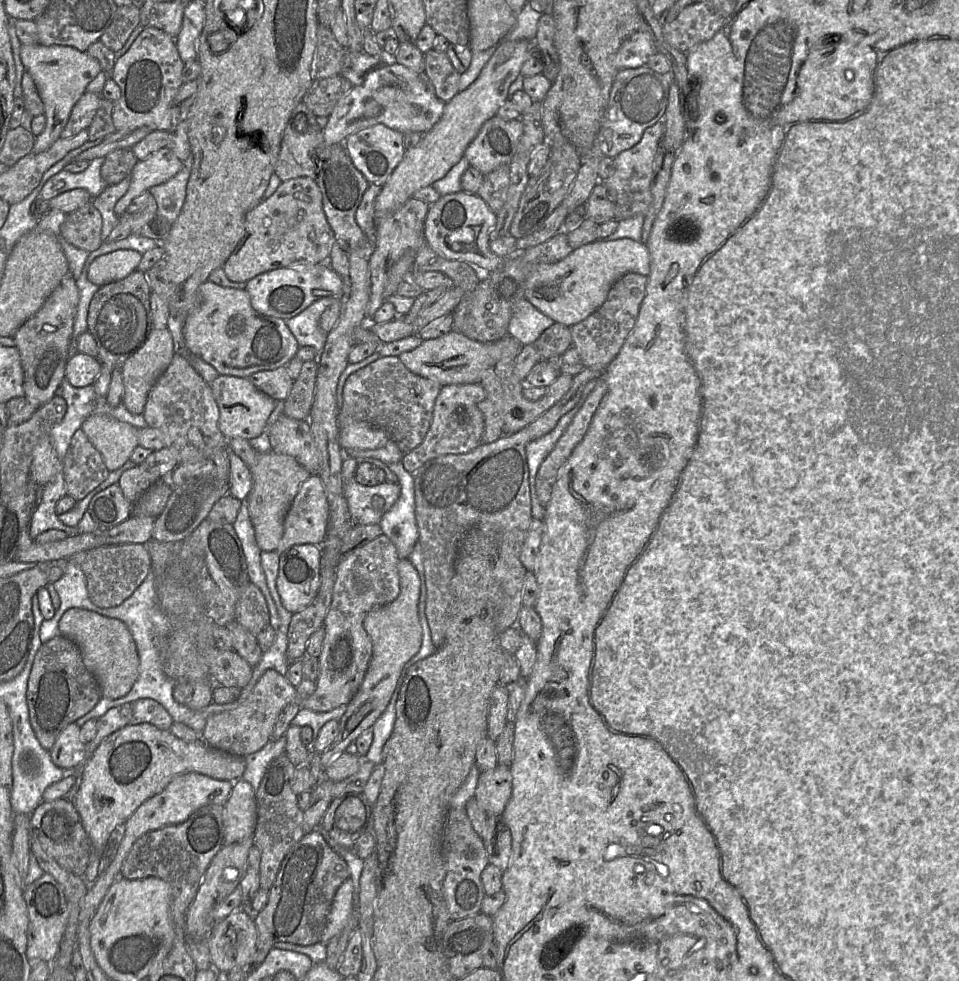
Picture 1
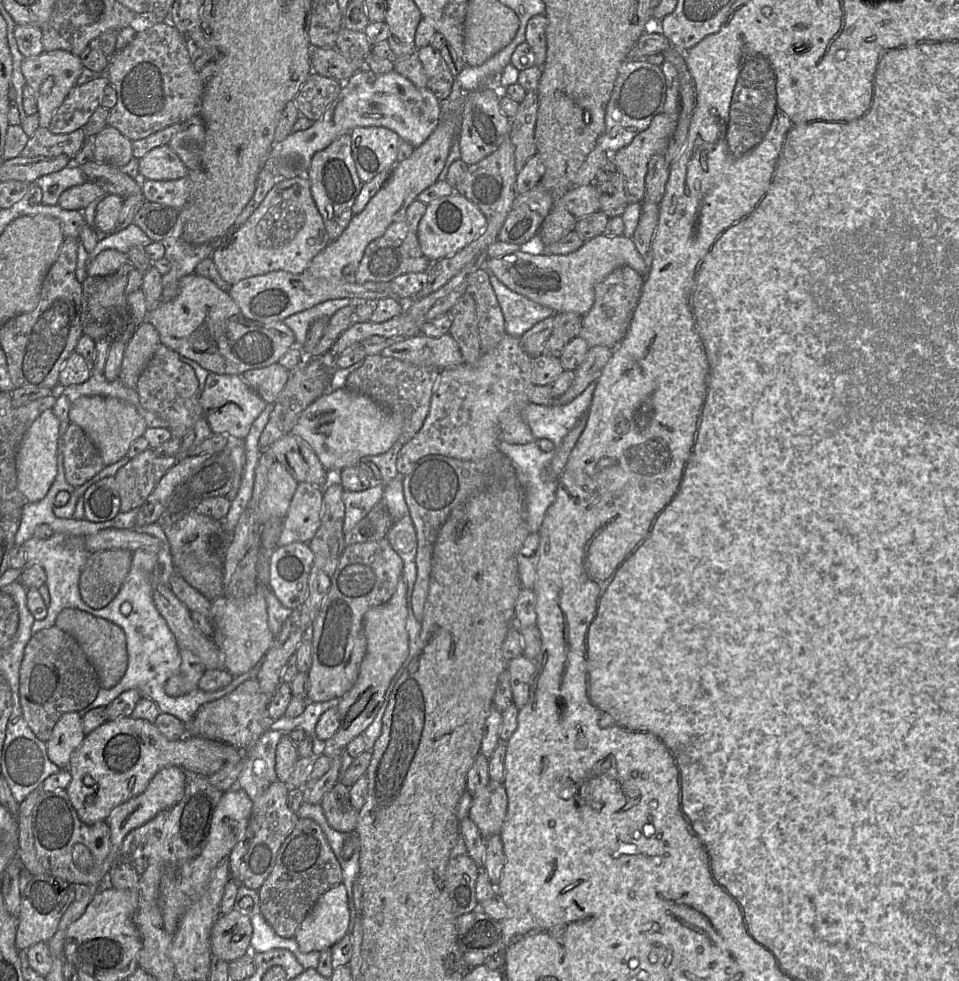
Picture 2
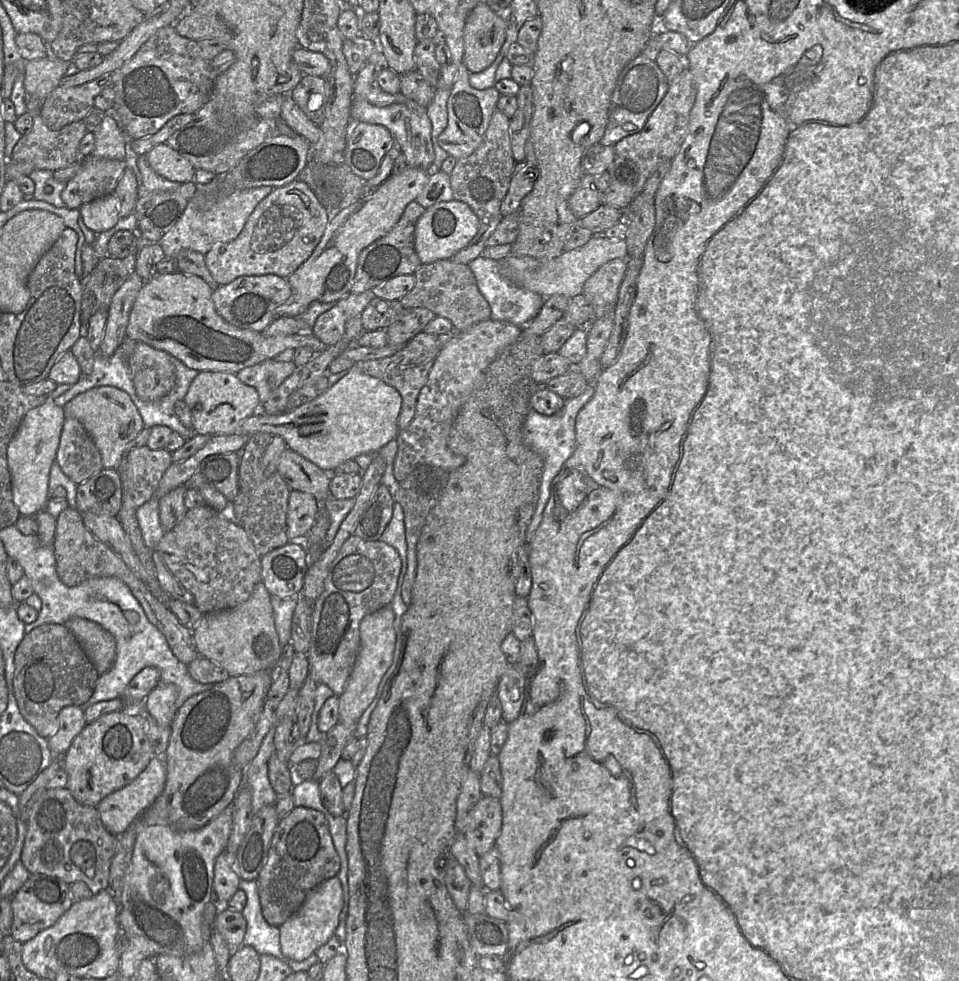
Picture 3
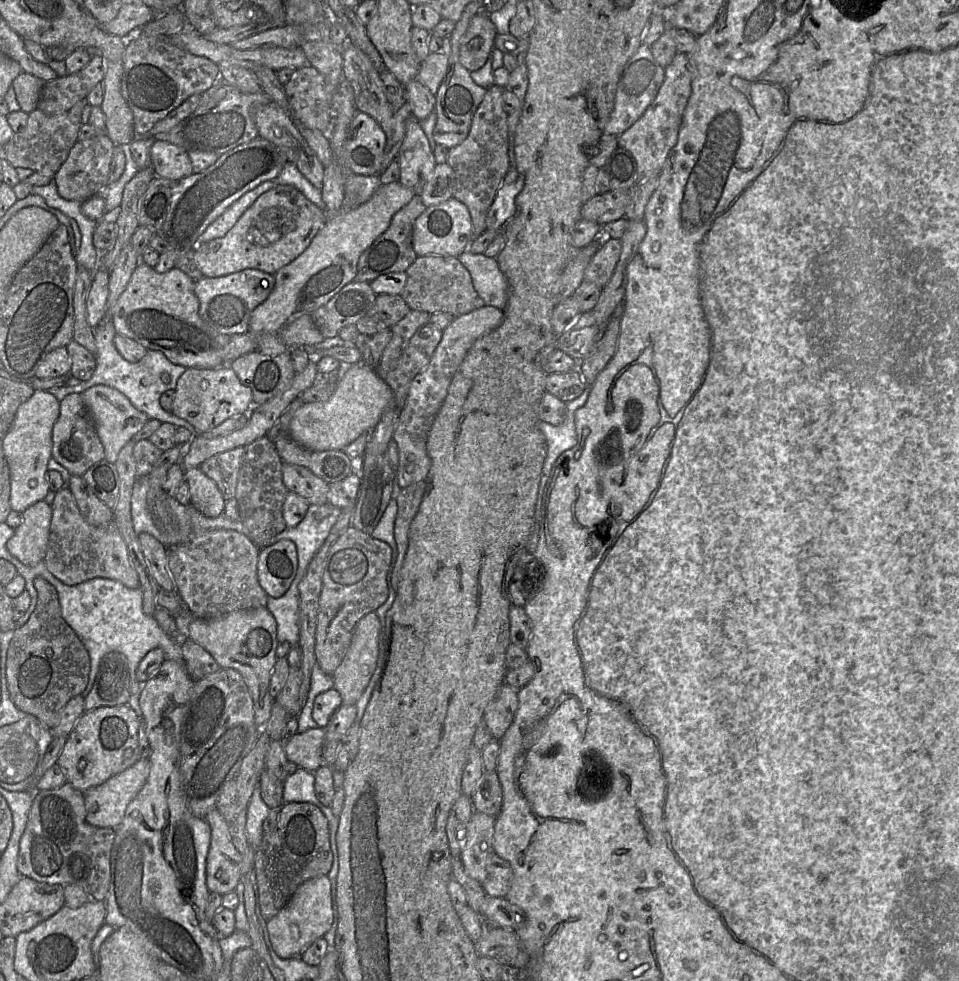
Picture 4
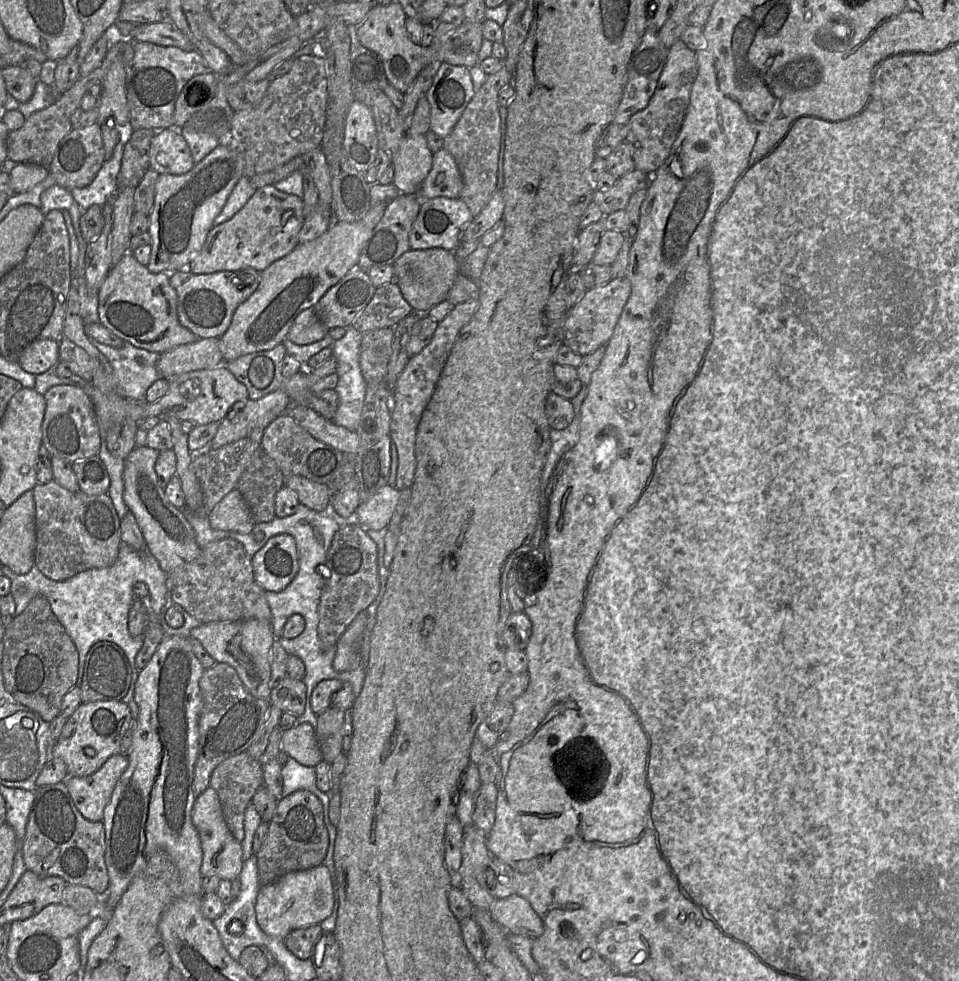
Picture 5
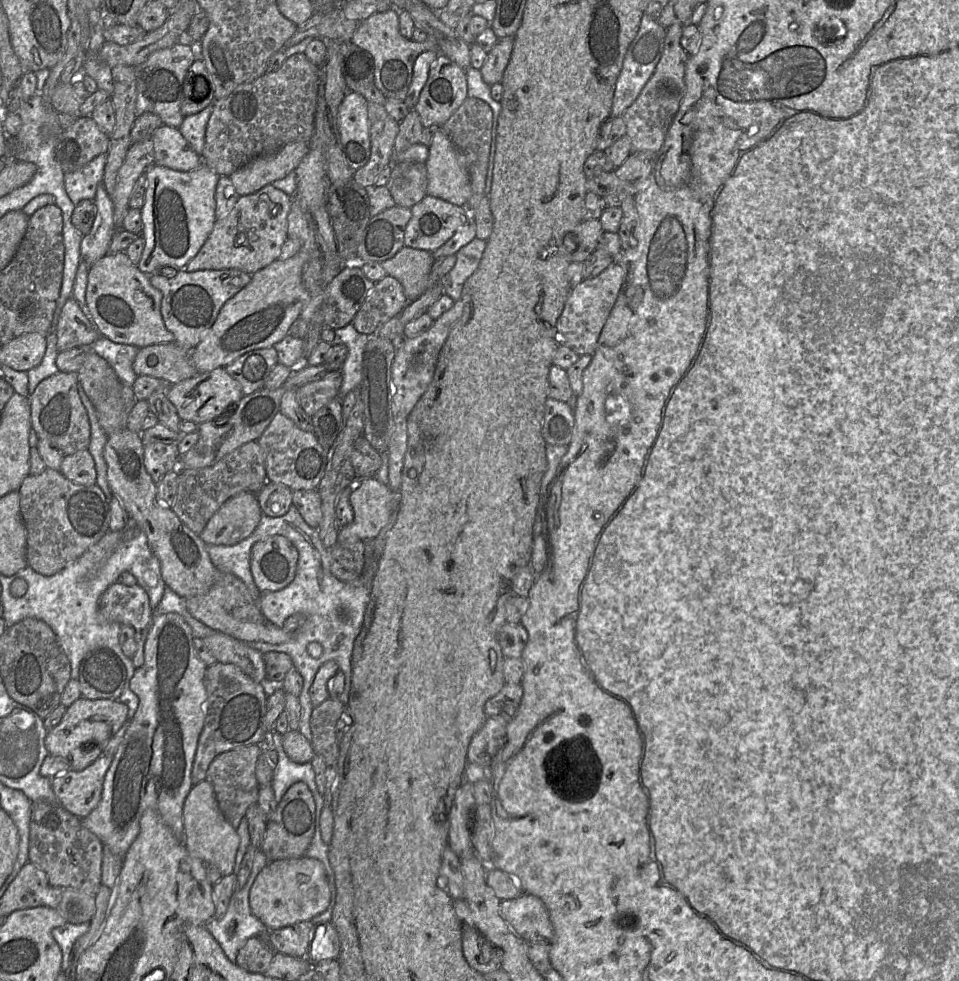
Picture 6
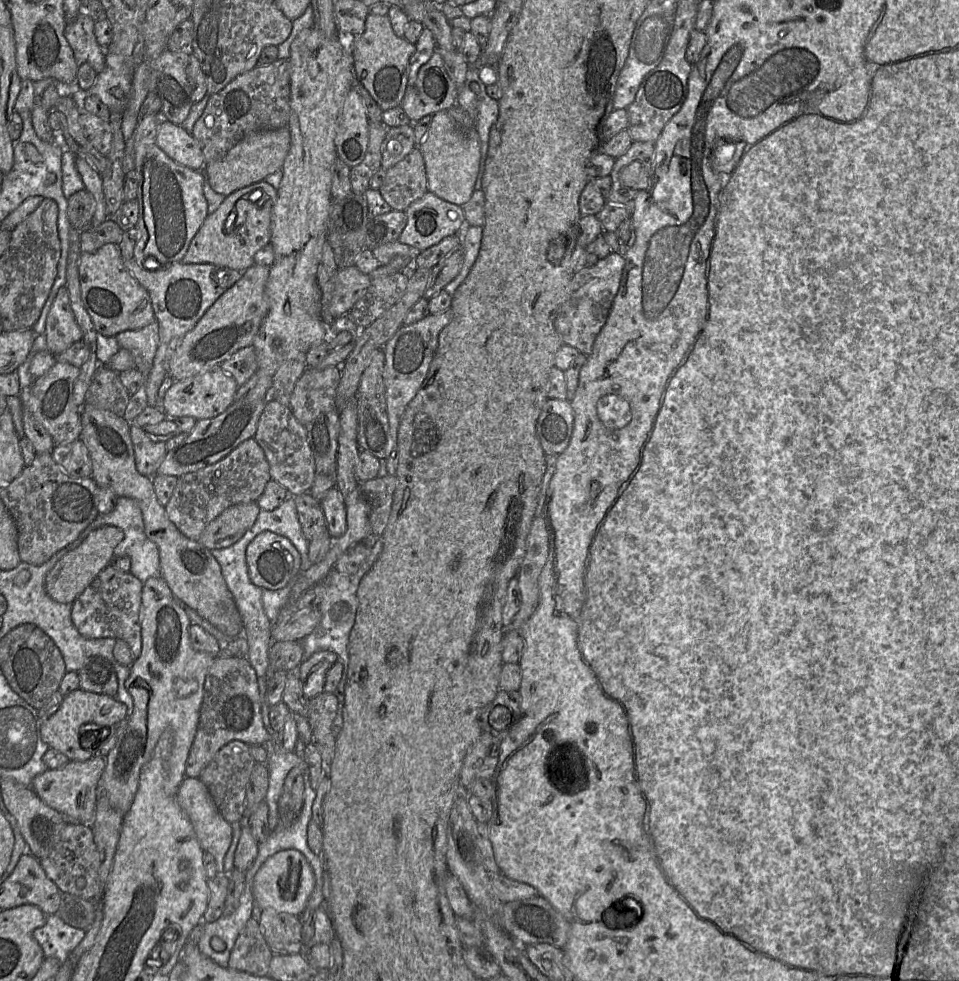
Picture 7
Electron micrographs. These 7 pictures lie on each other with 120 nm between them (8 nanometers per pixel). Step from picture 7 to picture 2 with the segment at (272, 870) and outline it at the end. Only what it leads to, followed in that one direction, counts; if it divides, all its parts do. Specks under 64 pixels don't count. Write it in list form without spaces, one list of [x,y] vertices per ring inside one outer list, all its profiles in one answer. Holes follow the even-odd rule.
[[[342,882],[319,898],[294,939],[304,953],[331,949],[349,933],[349,920],[347,890]]]

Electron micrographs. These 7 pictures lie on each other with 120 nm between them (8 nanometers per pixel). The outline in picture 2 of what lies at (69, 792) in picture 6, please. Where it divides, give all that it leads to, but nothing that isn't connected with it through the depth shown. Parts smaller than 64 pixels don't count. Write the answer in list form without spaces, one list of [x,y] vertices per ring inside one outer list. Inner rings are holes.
[[[167,767],[161,769],[150,781],[146,790],[126,801],[125,803],[114,808],[106,819],[106,823],[110,829],[111,848],[108,855],[108,866],[114,860],[119,851],[123,840],[129,832],[144,825],[153,819],[160,812],[170,809],[181,801],[185,793],[187,784],[187,775],[185,771],[179,767]]]

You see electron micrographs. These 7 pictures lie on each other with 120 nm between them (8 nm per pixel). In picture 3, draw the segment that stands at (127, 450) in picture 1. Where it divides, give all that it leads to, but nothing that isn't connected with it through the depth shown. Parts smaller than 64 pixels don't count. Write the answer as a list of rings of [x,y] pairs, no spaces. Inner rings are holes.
[[[113,386],[93,387],[74,397],[63,408],[66,418],[74,418],[84,426],[100,452],[104,468],[117,469],[126,455],[127,444],[145,427],[130,396]]]

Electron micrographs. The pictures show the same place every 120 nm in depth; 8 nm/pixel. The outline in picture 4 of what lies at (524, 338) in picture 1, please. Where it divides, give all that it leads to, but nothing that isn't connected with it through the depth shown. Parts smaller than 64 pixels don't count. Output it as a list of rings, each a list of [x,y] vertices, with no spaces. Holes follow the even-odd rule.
[[[464,251],[457,257],[469,271],[473,286],[485,305],[504,311],[508,301],[509,284],[496,258]]]

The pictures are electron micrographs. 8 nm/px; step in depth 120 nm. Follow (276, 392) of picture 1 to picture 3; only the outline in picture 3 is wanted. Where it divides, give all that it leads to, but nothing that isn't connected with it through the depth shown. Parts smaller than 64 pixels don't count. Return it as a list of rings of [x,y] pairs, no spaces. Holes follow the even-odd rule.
[[[267,359],[236,373],[237,378],[248,386],[255,388],[261,403],[267,401],[271,393],[294,371],[292,362],[279,362]]]

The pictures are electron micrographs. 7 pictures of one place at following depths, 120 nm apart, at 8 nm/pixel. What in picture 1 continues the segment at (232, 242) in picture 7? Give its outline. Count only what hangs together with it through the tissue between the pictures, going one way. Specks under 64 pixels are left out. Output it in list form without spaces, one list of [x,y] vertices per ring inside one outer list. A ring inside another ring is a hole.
[[[309,177],[282,181],[269,198],[247,213],[245,229],[246,234],[223,265],[224,272],[233,282],[247,282],[259,274],[279,268],[322,264],[327,261],[335,238],[323,209],[321,191],[316,181]]]

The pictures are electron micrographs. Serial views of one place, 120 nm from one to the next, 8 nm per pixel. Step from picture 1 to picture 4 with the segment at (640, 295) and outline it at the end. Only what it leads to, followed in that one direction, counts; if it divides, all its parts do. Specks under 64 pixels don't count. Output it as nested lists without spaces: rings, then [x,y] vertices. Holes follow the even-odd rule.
[[[603,238],[598,250],[584,271],[584,280],[603,289],[615,271],[620,254],[620,239]]]

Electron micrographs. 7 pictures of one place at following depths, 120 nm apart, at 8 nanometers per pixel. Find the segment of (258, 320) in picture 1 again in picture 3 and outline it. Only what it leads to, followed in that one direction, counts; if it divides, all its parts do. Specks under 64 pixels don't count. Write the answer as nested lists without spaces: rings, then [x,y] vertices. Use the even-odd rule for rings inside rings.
[[[175,271],[170,274],[155,272],[144,282],[129,316],[126,337],[167,352],[183,362],[187,367],[202,371],[228,372],[236,374],[246,367],[267,359],[273,359],[286,349],[309,347],[314,353],[324,351],[328,346],[314,336],[312,332],[291,335],[265,336],[262,332],[241,329],[226,322],[216,311],[212,300],[213,289],[200,277]]]

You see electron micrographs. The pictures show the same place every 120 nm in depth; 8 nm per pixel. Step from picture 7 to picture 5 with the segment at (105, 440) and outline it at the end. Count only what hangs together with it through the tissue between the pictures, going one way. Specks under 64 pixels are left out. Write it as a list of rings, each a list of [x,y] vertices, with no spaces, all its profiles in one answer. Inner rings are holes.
[[[148,446],[135,447],[124,460],[123,499],[134,515],[146,543],[146,549],[158,561],[160,568],[168,574],[173,569],[197,558],[201,552],[194,530],[181,510],[166,497],[159,485],[155,463],[159,456],[156,449]]]

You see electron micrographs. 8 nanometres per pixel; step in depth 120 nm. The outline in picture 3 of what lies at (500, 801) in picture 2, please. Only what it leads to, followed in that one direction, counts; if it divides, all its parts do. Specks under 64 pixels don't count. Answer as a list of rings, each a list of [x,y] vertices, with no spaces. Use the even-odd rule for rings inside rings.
[[[481,796],[463,821],[462,834],[475,853],[481,857],[495,846],[502,827],[499,798]]]

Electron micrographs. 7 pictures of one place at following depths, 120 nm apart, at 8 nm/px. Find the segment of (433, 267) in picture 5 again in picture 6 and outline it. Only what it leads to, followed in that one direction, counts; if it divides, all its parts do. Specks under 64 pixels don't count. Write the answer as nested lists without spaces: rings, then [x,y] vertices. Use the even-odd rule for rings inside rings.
[[[404,246],[395,256],[380,263],[387,275],[402,284],[409,303],[430,287],[430,273],[435,260],[430,251]]]

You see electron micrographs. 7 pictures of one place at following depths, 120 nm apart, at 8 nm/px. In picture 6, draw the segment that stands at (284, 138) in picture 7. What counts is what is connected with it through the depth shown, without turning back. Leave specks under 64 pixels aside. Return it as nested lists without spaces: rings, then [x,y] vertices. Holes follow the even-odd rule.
[[[290,142],[272,154],[253,159],[229,176],[235,193],[251,194],[286,177],[295,171],[308,151],[308,143]]]

